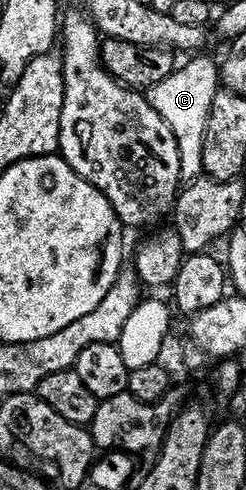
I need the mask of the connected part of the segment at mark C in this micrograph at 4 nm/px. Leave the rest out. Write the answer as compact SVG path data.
M192 55L191 61L181 68L172 69L169 76L155 82L145 92L147 102L169 124L174 139L177 140L179 175L185 182L191 181L202 173L201 146L204 144L205 124L208 123L213 96L220 85L218 63L205 55Z

